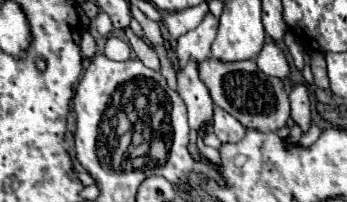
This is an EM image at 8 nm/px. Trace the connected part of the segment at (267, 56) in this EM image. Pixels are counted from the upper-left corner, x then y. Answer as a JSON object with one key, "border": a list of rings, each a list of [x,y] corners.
{"border":[[[268,42],[264,44],[262,52],[256,58],[256,64],[260,66],[260,72],[266,76],[276,76],[284,82],[284,86],[290,84],[290,66],[286,60],[286,52],[282,46],[278,46],[276,42]]]}

